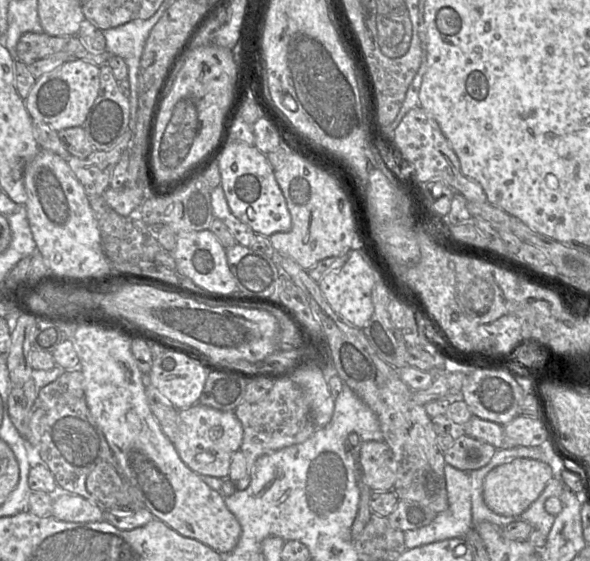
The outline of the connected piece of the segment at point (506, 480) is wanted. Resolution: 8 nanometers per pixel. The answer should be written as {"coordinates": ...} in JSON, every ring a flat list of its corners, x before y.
{"coordinates":[[516,458,493,468,484,478,483,499,486,506,502,516,518,516,540,496,553,478,553,468,545,462,530,458]]}

